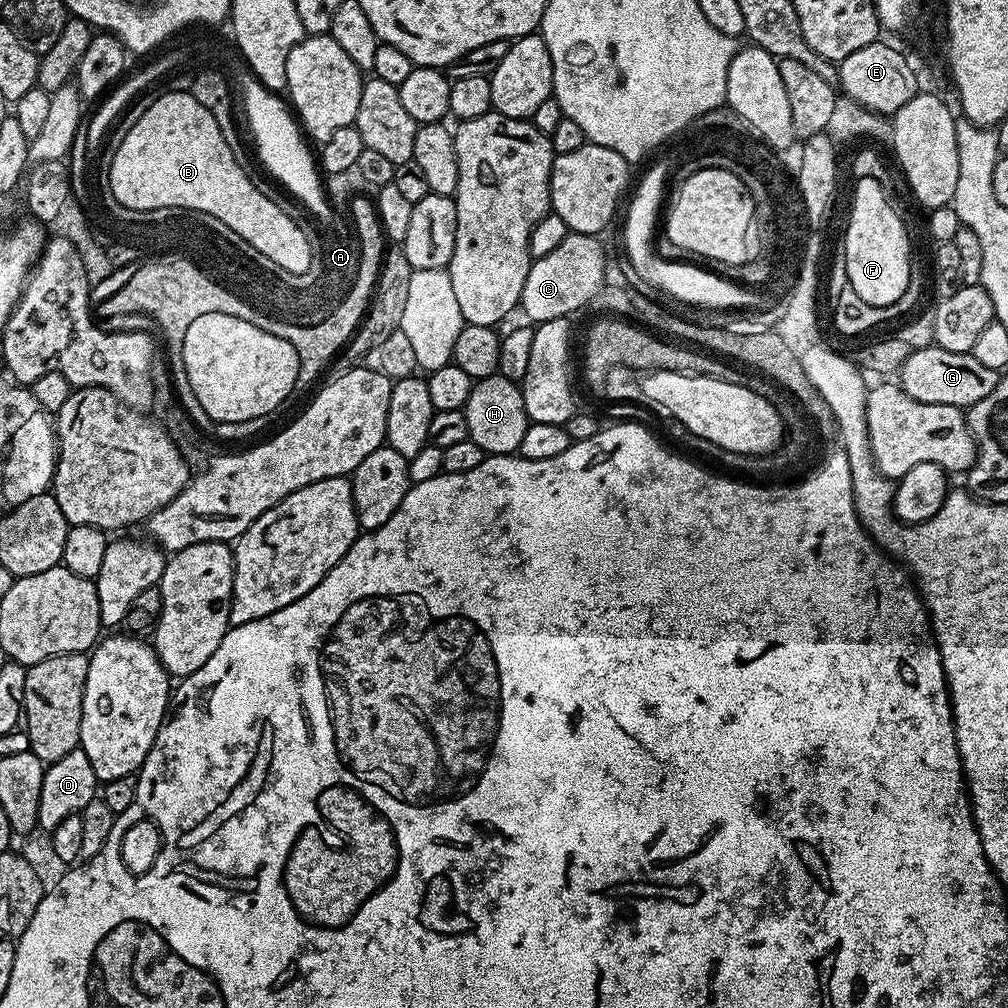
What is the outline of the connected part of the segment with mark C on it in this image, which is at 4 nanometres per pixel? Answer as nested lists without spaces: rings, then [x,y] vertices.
[[[581,232],[562,238],[562,243],[550,250],[550,254],[533,259],[530,274],[526,274],[526,286],[518,305],[519,311],[529,316],[529,321],[541,324],[550,318],[571,317],[580,307],[588,306],[593,298],[604,288],[604,263],[606,254],[596,236]]]

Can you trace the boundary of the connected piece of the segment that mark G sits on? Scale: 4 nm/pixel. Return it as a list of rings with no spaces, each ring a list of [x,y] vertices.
[[[929,344],[926,348],[913,349],[899,371],[898,382],[912,400],[967,410],[994,390],[1001,375],[999,369],[983,366],[971,352],[948,351]]]

